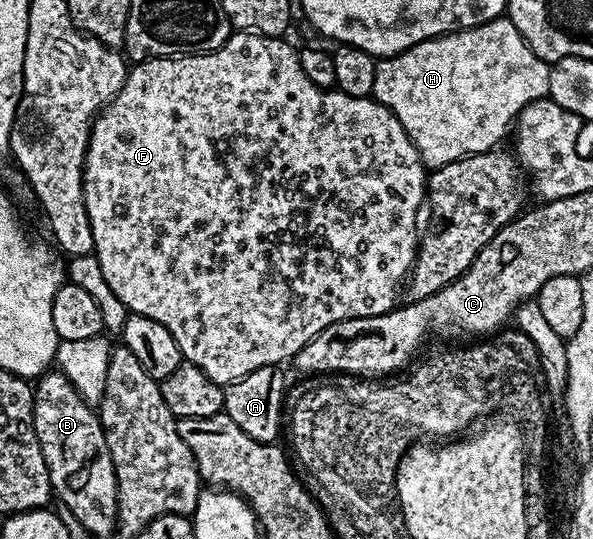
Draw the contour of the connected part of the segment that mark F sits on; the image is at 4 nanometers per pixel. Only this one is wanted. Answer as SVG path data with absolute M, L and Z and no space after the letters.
M246 31L230 34L217 51L202 53L200 55L178 55L176 57L162 57L159 59L146 59L128 68L123 85L114 99L109 100L97 118L93 121L93 128L89 134L89 144L85 154L85 208L87 217L91 221L91 237L93 238L93 255L97 259L97 267L101 270L101 279L109 286L109 291L126 307L126 312L151 317L151 321L159 321L175 337L179 345L184 362L194 363L211 381L222 385L236 383L237 380L247 377L255 369L264 367L277 367L281 362L292 360L294 355L311 341L311 337L318 335L323 329L327 329L332 323L338 323L344 319L358 319L368 315L382 315L393 310L397 299L397 286L410 274L413 261L417 257L417 245L419 242L419 226L417 227L417 210L422 210L427 199L427 168L425 162L419 157L419 148L413 144L411 137L399 125L399 117L391 113L383 104L370 97L351 97L347 93L336 89L326 89L307 81L307 73L303 73L303 65L299 65L297 56L298 48L285 43L284 38L272 39L266 35L252 35Z

